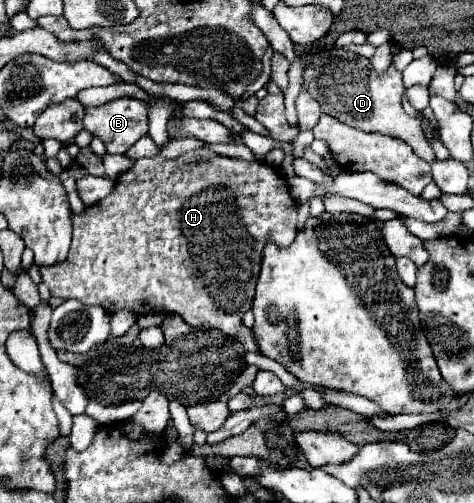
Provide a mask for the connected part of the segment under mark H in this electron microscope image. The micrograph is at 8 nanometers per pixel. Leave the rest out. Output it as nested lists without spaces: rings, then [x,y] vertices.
[[[199,148],[199,150],[189,152],[189,154],[185,154],[181,158],[175,158],[175,160],[161,160],[159,156],[137,160],[131,170],[127,170],[125,174],[121,174],[115,180],[115,186],[113,186],[113,190],[107,198],[103,198],[101,202],[97,202],[93,206],[87,206],[83,210],[83,214],[73,214],[71,222],[73,222],[73,242],[71,242],[71,250],[69,250],[65,262],[55,264],[55,266],[41,266],[39,268],[43,282],[51,290],[51,296],[57,296],[57,298],[63,298],[63,300],[75,298],[83,304],[99,304],[107,312],[129,308],[137,316],[161,310],[161,312],[167,312],[167,314],[181,316],[185,320],[185,324],[189,324],[189,326],[217,328],[223,334],[235,336],[239,326],[241,326],[243,314],[247,310],[251,310],[251,304],[253,304],[255,284],[257,284],[257,278],[259,278],[265,244],[273,242],[273,244],[283,248],[283,246],[291,246],[291,242],[295,240],[295,234],[297,234],[297,226],[295,226],[295,222],[297,222],[297,202],[291,198],[291,194],[285,186],[285,178],[281,174],[277,174],[277,170],[273,166],[261,166],[257,162],[227,158],[227,156],[215,154],[209,148]]]

